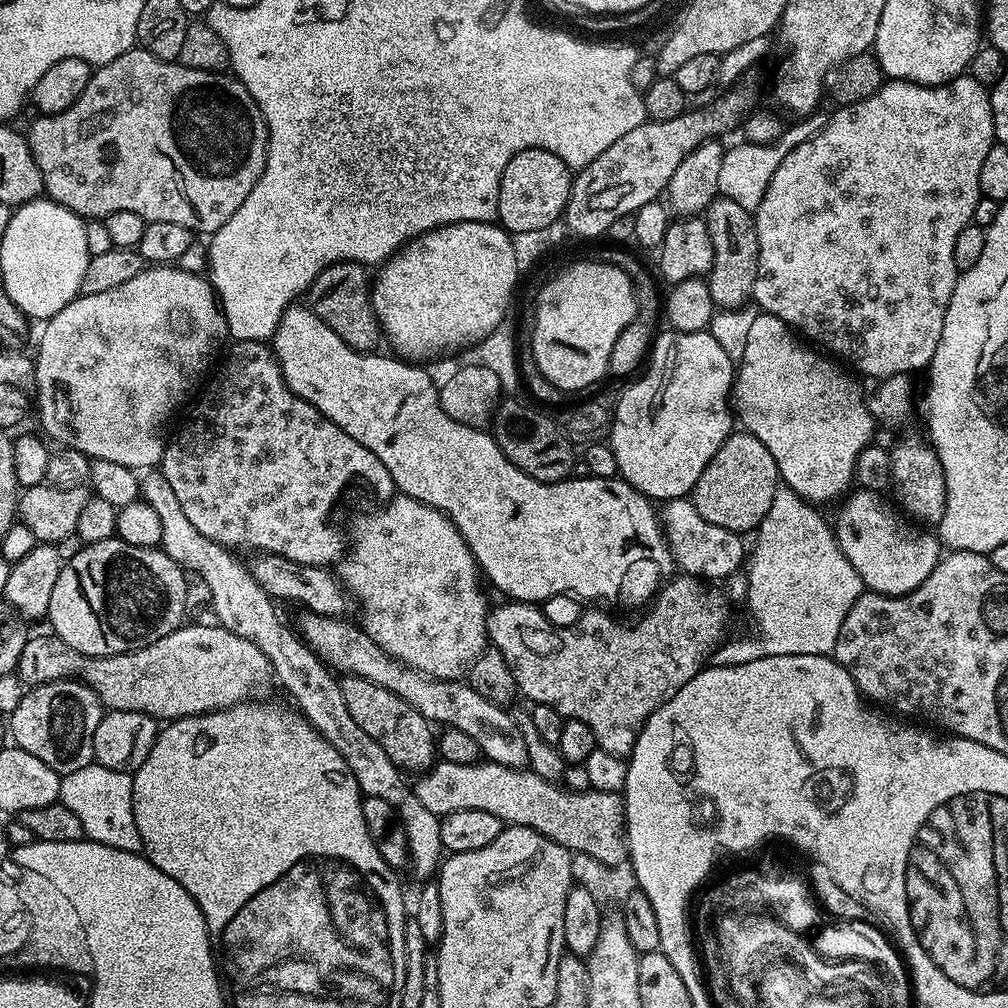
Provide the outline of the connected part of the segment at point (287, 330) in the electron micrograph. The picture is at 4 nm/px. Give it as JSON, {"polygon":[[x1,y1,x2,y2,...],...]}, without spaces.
{"polygon":[[300,302,293,303,292,307,280,316,276,332,270,341,270,347,276,357,278,371,284,375,284,381,290,391,298,398,310,402,310,406,314,406,323,416,330,418,342,430,346,430,346,434,350,434,350,438,362,442,362,446,366,446,366,450,370,450,370,454,374,454,378,458,378,462,382,462,382,466,386,466,386,470,390,470,393,485,403,495,412,496,418,502,428,504,431,508,436,508,437,511,441,512,443,516,447,516,453,526,462,534,466,546,470,546,477,564,480,565,483,579,487,583,489,580,498,591,505,592,508,595,505,597,509,601,543,602,558,594,571,594,584,602,587,600,616,600,620,596,622,607,641,607,640,609,643,609,673,575,672,551,668,549,668,539,664,537,664,526,660,523,657,509,649,497,643,496,636,488,629,486,623,478,603,480,597,476,588,476,583,478,584,480,576,480,577,478,560,480,557,484,544,484,541,480,530,478,525,472,518,470,518,466,510,463,506,454,502,454,495,439,487,431,454,422,445,414,440,405,437,381,432,381,431,374,424,369,427,367,419,366,417,363,409,362,403,358,397,358,392,354,380,356,381,354,355,352,353,348,346,346,346,342,342,342,342,338,338,338,338,334,334,334,334,330,330,330,330,326,326,326,326,322,322,322,322,318,318,318,318,314,314,314,311,308]]}

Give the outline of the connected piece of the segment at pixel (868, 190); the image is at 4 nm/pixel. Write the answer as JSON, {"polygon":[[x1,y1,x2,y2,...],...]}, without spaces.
{"polygon":[[970,74,960,76,943,86,889,79,880,85,877,92,870,94,870,98,835,110,837,112,833,114,832,121,821,132,816,132,813,136,811,133,800,146,786,155,770,180,765,197,754,211,758,234,758,274,754,278,752,300,760,307,757,309,769,316,778,317,783,324,803,334,809,341,817,340,812,342,821,349,829,348,824,350,833,357,841,356,842,359,849,360,858,371,865,372,868,376,883,378,916,374,919,368,920,371,927,369,934,358,934,350,938,350,938,338,942,338,942,322,946,322,946,306,950,306,958,275,954,262,954,242,967,224,972,223,972,215,981,197,978,173,982,170,986,154,990,154,996,143,992,97,989,89]]}

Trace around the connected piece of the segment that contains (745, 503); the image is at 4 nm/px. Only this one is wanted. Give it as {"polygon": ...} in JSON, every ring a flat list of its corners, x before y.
{"polygon":[[736,430,726,438,718,454,710,458,692,488,690,499,706,522,714,522,722,530,752,534,759,529,762,518,766,518,766,510,770,510,770,502,774,502,774,494,781,484,780,471,770,450,748,432]]}

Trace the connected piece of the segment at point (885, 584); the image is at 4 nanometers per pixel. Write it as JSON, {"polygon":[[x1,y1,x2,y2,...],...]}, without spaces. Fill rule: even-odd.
{"polygon":[[853,491,843,501,840,517,834,520,836,540,850,566,858,570,867,591,880,592,884,596,907,596,930,578,934,566,940,562,942,545,933,533,932,536,928,533,931,531,909,522,884,498,878,492]]}

